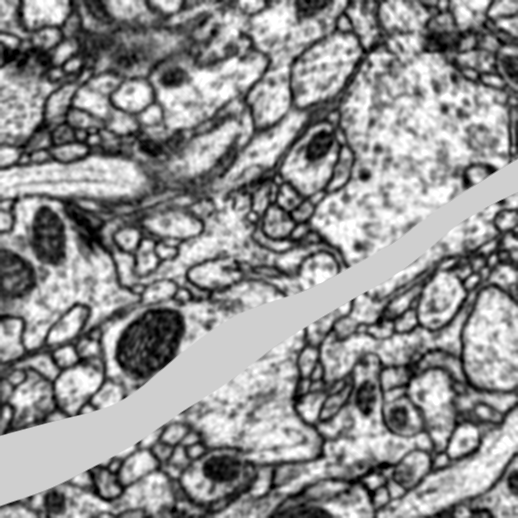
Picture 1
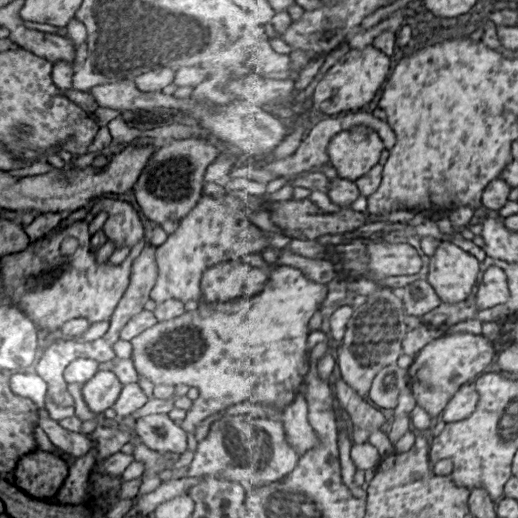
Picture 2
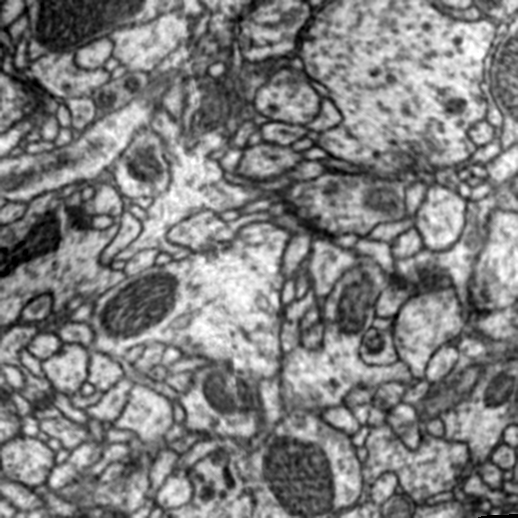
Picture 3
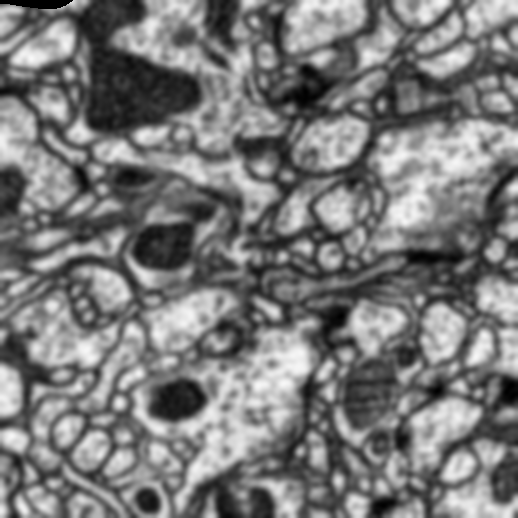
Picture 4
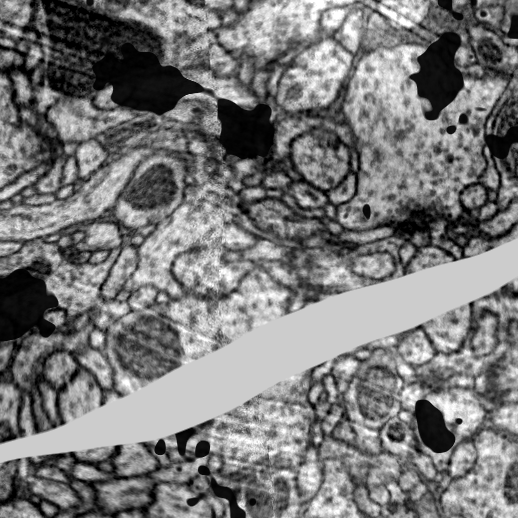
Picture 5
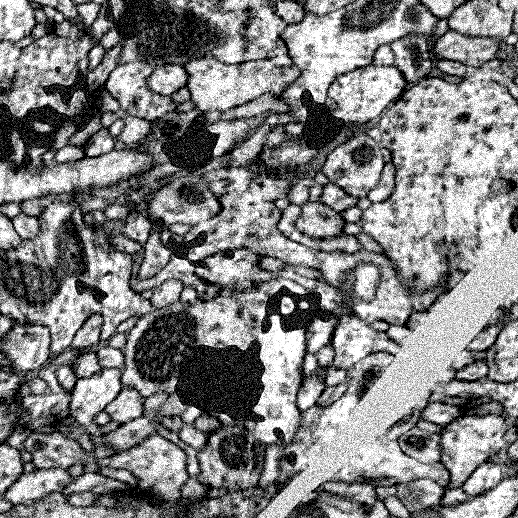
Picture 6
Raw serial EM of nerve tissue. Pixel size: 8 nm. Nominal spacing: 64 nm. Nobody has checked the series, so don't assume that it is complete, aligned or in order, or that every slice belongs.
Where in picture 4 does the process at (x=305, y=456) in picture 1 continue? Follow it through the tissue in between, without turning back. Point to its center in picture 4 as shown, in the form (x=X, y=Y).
(x=236, y=408)

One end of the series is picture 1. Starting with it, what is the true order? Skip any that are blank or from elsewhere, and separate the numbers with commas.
1, 6, 3, 5, 2, 4

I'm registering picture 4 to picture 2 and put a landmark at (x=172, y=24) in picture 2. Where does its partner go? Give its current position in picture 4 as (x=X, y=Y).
(x=165, y=78)

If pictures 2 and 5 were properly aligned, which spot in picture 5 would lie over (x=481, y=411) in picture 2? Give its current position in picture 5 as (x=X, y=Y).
(x=485, y=466)

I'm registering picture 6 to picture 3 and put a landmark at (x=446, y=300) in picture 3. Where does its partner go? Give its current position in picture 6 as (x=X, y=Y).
(x=497, y=421)

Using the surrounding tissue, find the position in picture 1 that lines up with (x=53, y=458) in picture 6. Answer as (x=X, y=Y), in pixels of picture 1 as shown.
(x=71, y=514)

